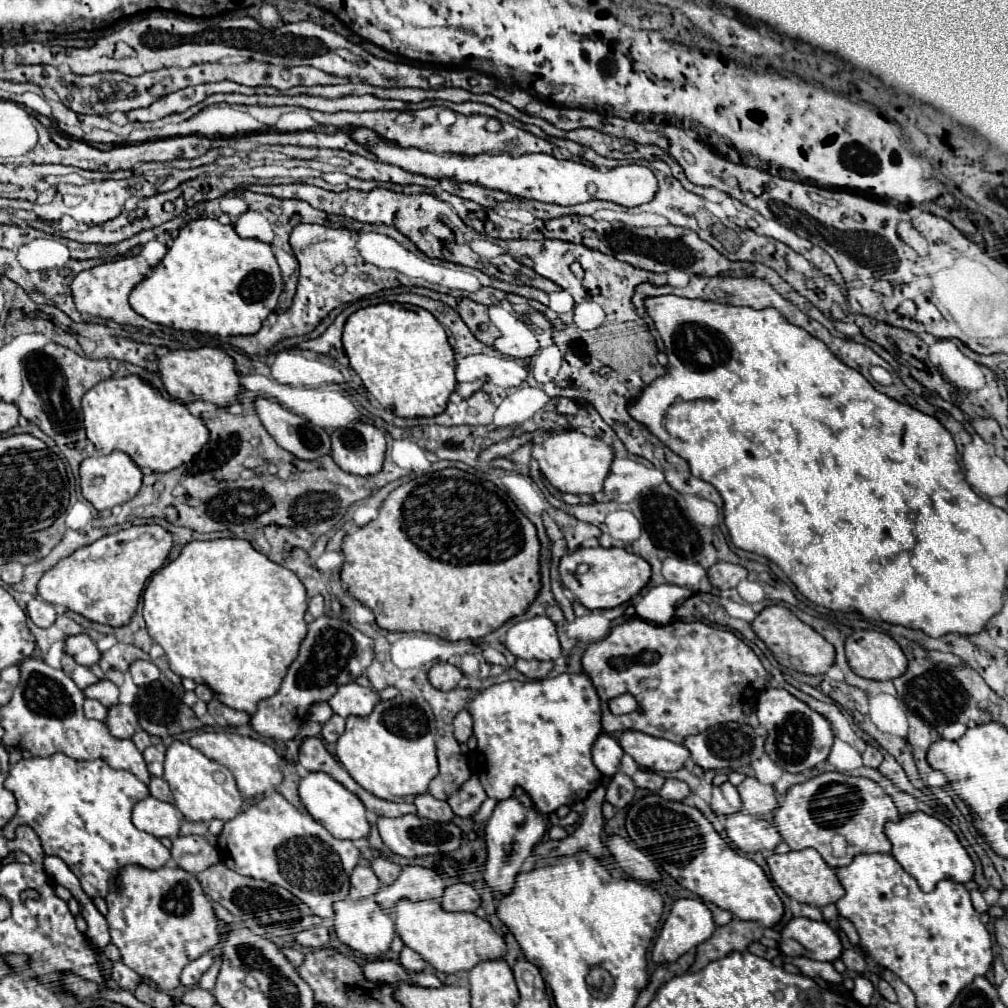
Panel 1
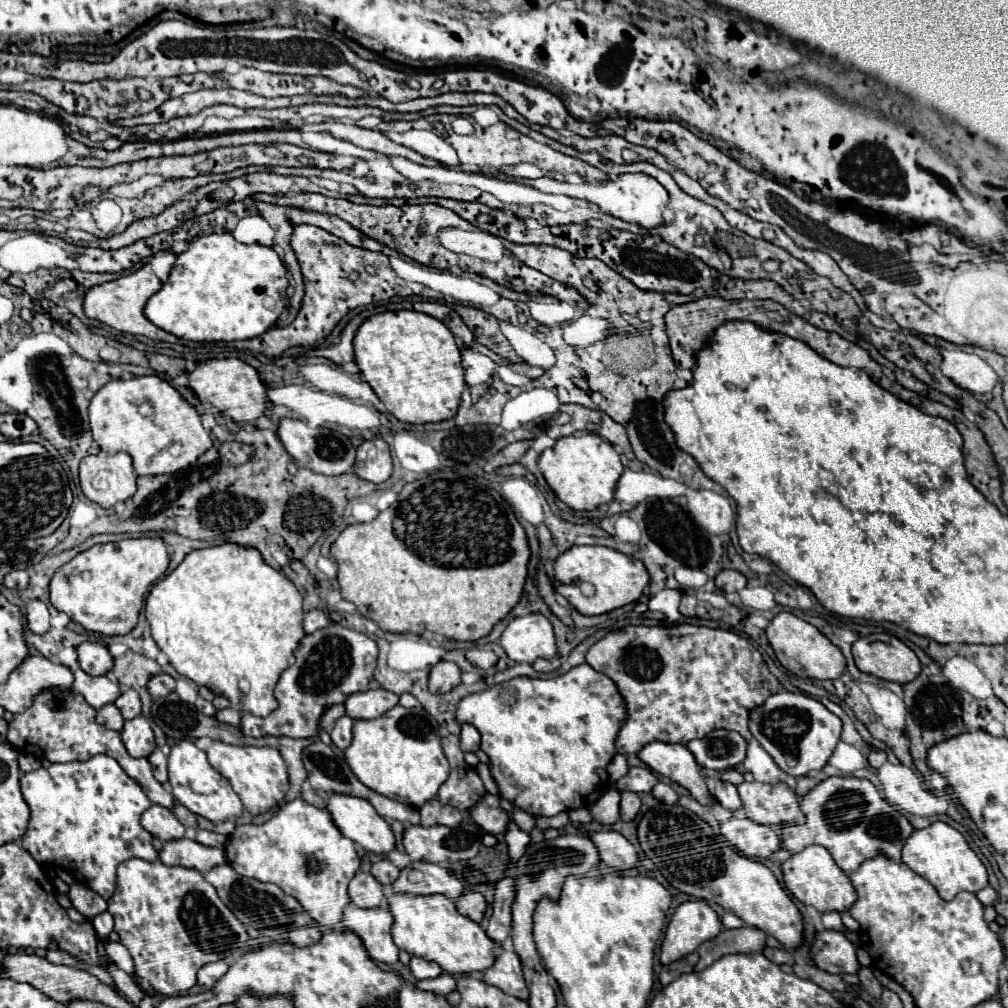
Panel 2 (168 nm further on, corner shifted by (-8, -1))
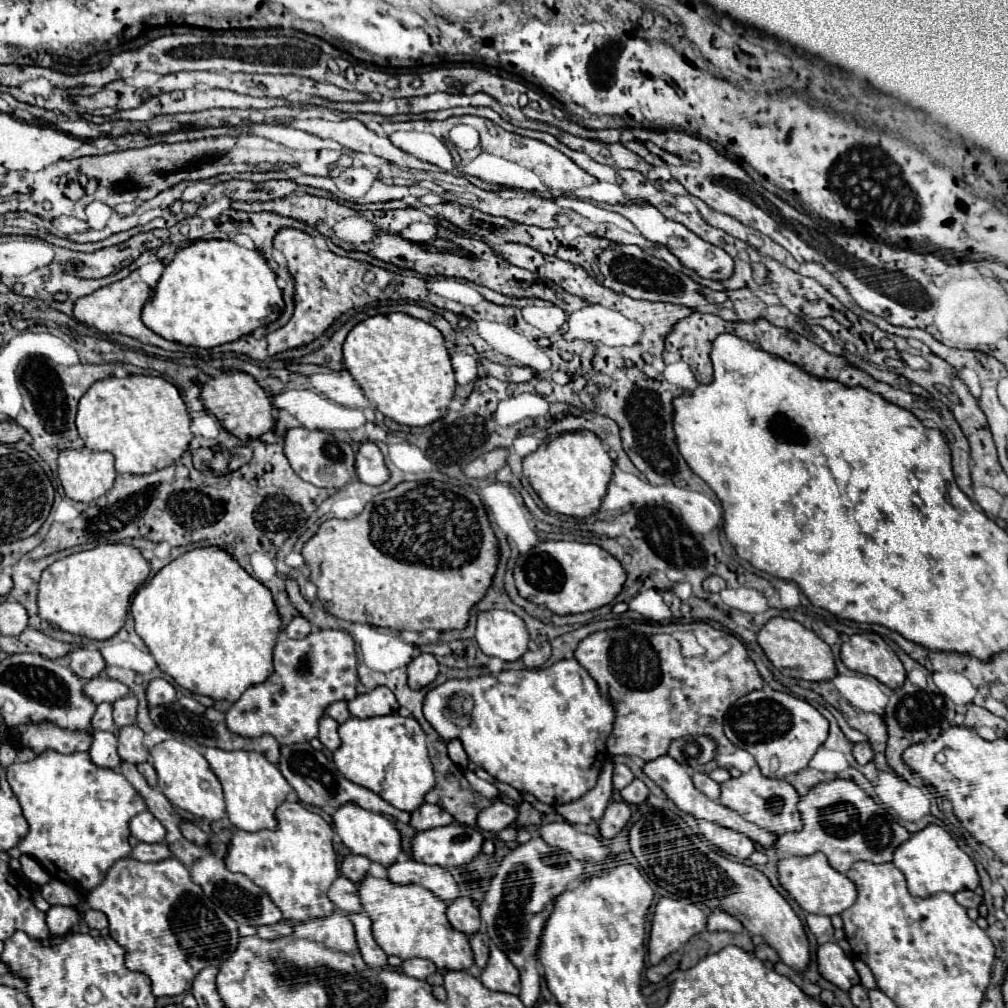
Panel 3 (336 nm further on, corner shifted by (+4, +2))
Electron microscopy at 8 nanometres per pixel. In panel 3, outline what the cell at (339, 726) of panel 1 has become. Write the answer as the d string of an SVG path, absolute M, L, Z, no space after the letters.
M327 714L321 716L321 720L319 720L319 740L329 750L337 750L339 744L341 744L337 728L339 728L339 724L331 716L327 716Z

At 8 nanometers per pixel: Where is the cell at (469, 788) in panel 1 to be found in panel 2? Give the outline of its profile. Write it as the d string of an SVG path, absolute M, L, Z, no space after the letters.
M485 795L485 797L475 805L475 809L471 811L471 817L473 817L473 821L475 821L481 829L485 829L485 831L491 833L491 835L505 833L509 821L511 821L509 813L501 809L499 797L495 797L495 795Z

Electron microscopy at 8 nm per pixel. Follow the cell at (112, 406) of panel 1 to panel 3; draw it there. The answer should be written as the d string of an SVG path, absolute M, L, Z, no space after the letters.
M111 376L111 378L97 380L97 382L83 394L83 398L79 400L79 410L77 410L77 430L79 430L79 436L83 438L85 446L87 446L89 450L95 450L95 452L97 452L97 450L107 450L107 452L111 452L111 454L115 456L115 468L117 468L117 472L129 472L129 474L149 474L149 472L167 468L167 466L171 466L173 462L177 462L177 460L183 456L183 452L189 448L189 442L191 442L191 438L193 438L189 426L191 426L191 416L189 416L189 412L187 412L185 402L181 400L179 390L177 390L171 382L167 382L165 378L161 378L161 376L125 376L125 378L115 378L115 376Z

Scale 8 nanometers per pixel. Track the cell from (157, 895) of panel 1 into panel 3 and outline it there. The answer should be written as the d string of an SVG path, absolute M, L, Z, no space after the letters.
M121 858L85 902L107 916L111 938L127 950L125 966L149 978L153 996L177 996L191 990L197 972L205 966L217 968L239 942L237 922L215 906L203 888L191 884L189 870L175 858L153 864Z

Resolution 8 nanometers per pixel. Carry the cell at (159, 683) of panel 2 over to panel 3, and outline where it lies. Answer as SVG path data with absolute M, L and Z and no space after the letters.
M155 678L147 686L147 702L151 706L159 704L169 704L175 700L175 688L165 680L165 678Z

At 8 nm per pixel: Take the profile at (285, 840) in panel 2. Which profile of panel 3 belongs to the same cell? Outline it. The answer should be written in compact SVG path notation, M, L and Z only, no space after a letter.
M283 802L275 810L277 826L273 830L243 832L237 830L229 842L225 864L231 872L245 874L261 886L279 906L285 920L303 922L319 916L331 916L335 904L327 892L339 876L337 854L333 850L333 826L319 814L309 812L301 802Z

